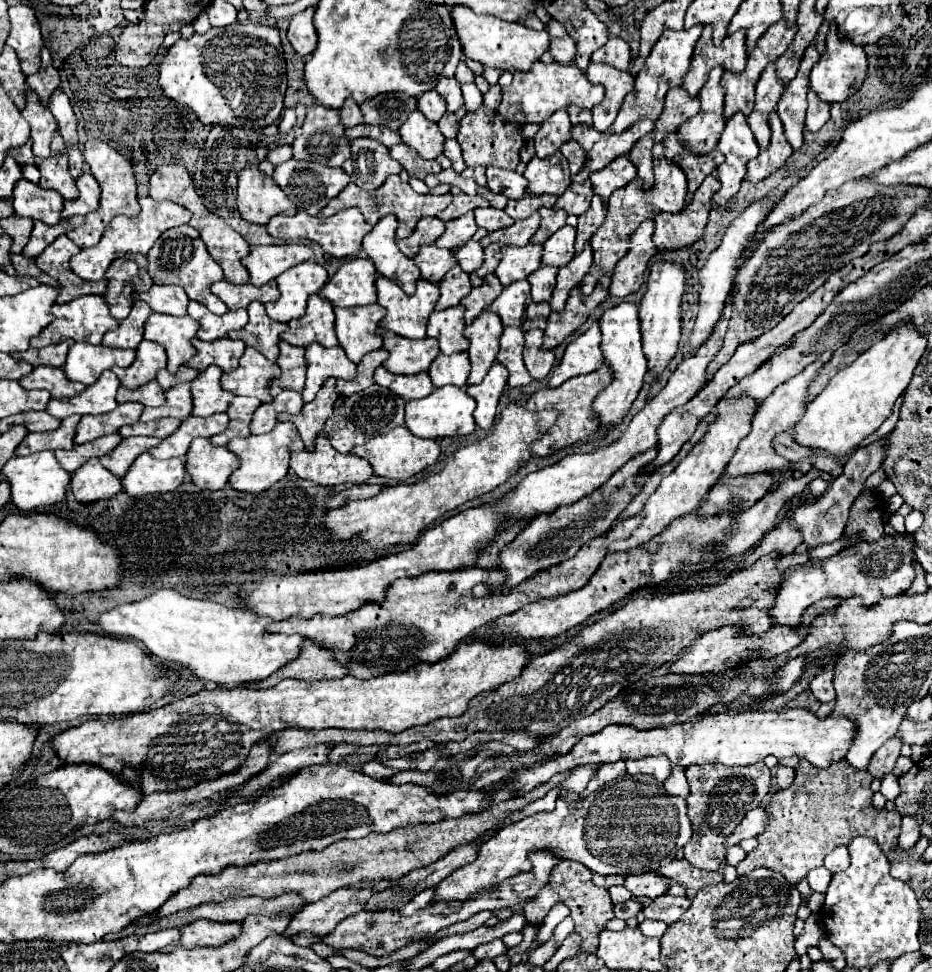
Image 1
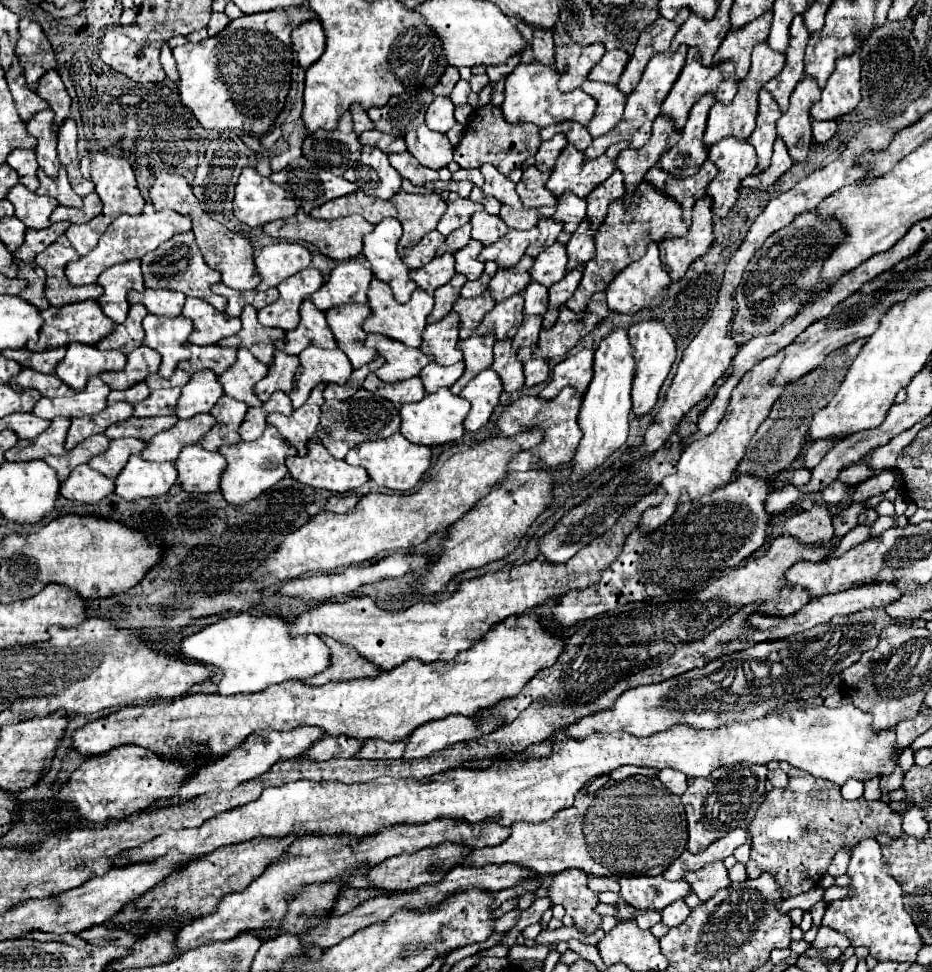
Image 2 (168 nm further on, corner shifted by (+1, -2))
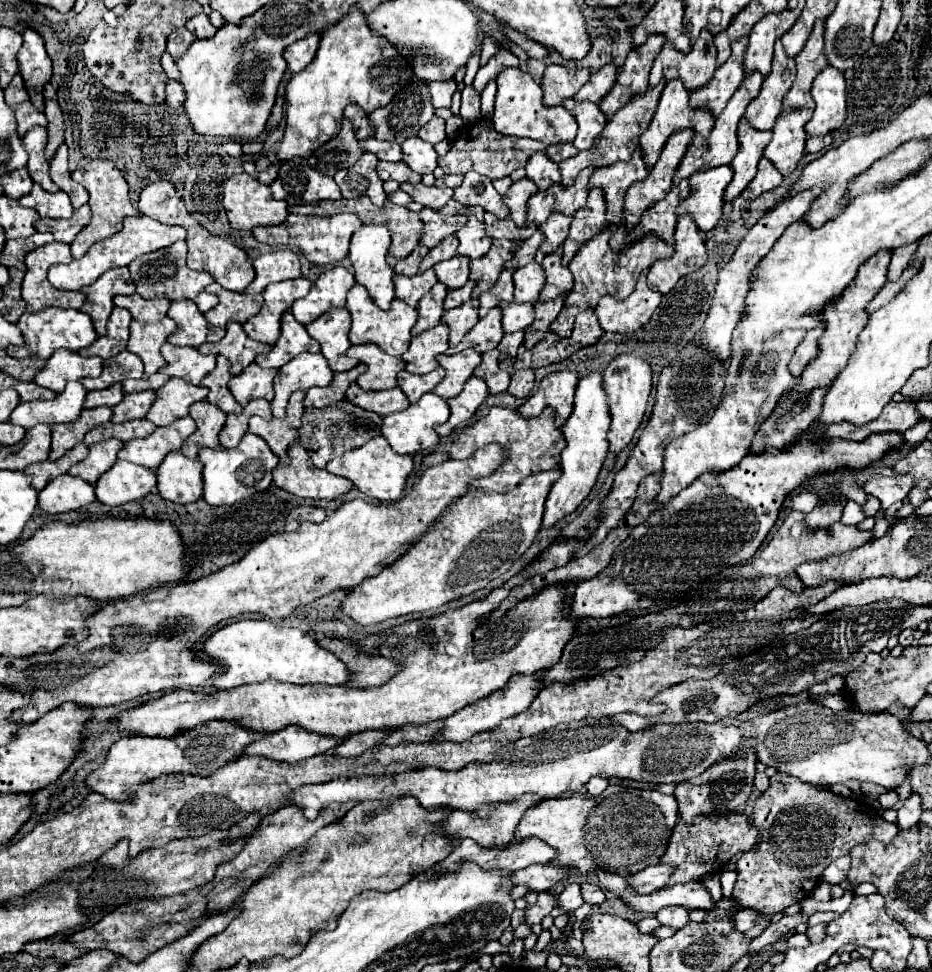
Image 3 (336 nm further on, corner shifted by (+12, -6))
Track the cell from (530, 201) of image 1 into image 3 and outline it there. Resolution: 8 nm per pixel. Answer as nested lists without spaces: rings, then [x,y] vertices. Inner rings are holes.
[[[489,212],[483,218],[487,236],[491,236],[493,240],[497,238],[507,238],[507,240],[523,240],[527,236],[531,236],[535,232],[535,228],[517,228],[515,224],[511,224],[511,220],[495,220]]]

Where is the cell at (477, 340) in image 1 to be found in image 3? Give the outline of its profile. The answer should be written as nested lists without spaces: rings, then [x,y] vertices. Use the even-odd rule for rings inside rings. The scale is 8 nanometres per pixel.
[[[467,348],[459,354],[439,354],[437,356],[437,362],[441,368],[445,368],[445,378],[441,380],[441,384],[435,386],[435,394],[441,396],[443,400],[449,400],[449,398],[455,398],[463,384],[471,378],[473,370],[479,366],[481,362],[481,354]]]

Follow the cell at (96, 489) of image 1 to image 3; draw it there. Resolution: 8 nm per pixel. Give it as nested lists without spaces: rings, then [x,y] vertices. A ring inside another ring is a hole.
[[[61,474],[39,492],[39,508],[45,514],[63,514],[95,502],[95,490],[85,480]]]

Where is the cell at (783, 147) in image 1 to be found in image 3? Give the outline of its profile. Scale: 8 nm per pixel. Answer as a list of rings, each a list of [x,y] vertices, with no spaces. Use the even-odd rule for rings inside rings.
[[[761,158],[757,176],[751,180],[751,184],[743,190],[741,196],[747,198],[747,200],[755,200],[763,192],[769,192],[769,190],[777,188],[781,184],[781,180],[783,180],[783,176],[779,174],[779,170],[767,158]]]

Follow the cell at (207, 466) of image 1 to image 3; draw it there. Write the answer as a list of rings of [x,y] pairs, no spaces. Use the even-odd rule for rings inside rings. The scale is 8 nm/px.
[[[171,452],[157,468],[157,492],[163,500],[191,504],[203,496],[203,464]]]

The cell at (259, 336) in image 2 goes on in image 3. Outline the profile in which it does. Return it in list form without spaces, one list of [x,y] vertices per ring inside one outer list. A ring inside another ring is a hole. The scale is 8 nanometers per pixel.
[[[235,322],[227,324],[227,334],[223,340],[219,340],[215,344],[201,344],[199,346],[199,352],[203,352],[203,354],[213,352],[213,354],[225,356],[231,362],[233,376],[241,374],[255,360],[257,354],[267,354],[269,350],[271,350],[271,346],[251,340],[243,332],[241,324],[235,324]]]

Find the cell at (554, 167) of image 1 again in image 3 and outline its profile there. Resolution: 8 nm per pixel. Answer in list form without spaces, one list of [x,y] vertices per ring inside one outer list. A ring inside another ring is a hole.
[[[523,178],[519,182],[513,182],[511,188],[505,192],[503,202],[509,208],[509,216],[517,226],[525,224],[525,210],[527,210],[527,200],[537,192],[535,184],[531,184],[531,180]]]

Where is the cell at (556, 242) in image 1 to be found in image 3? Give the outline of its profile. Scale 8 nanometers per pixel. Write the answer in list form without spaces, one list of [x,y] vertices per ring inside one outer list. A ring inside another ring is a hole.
[[[531,262],[525,268],[515,270],[513,282],[515,282],[515,302],[517,304],[525,304],[525,302],[535,304],[539,300],[539,292],[543,290],[543,284],[545,284],[541,264]]]

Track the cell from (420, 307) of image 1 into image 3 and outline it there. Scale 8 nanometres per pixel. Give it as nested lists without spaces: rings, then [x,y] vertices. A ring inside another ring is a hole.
[[[355,284],[349,294],[347,294],[347,306],[345,306],[351,314],[351,330],[349,330],[349,340],[351,344],[377,344],[383,352],[391,354],[391,356],[401,356],[407,348],[409,348],[409,340],[411,340],[411,328],[417,322],[417,310],[409,308],[407,304],[403,304],[403,300],[393,300],[389,310],[379,310],[375,304],[371,304],[371,298],[367,296],[367,290],[361,284]]]

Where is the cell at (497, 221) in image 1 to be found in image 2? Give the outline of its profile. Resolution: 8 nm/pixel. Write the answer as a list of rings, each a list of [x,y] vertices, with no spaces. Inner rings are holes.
[[[476,212],[470,220],[472,224],[472,238],[482,242],[484,246],[500,240],[506,232],[508,232],[508,226],[506,222],[500,220],[500,216],[492,216],[488,212]]]

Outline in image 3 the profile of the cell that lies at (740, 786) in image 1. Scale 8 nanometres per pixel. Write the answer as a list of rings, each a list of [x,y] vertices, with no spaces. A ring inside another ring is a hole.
[[[747,740],[743,744],[743,750],[739,750],[733,758],[725,758],[717,764],[713,764],[711,768],[707,768],[707,772],[677,784],[675,788],[675,798],[679,802],[679,818],[691,822],[695,820],[695,816],[727,816],[727,812],[735,812],[739,806],[743,806],[753,790],[753,776],[755,776],[755,764],[757,764],[757,756],[755,756],[755,740]]]

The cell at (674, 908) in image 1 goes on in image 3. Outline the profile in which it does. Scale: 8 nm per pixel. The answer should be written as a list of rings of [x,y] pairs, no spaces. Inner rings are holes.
[[[669,906],[657,912],[657,918],[661,924],[665,926],[673,926],[673,928],[683,928],[689,922],[689,912],[683,906]]]

